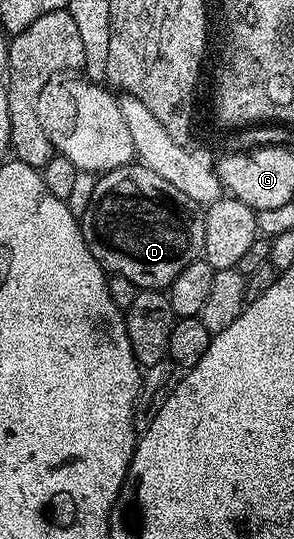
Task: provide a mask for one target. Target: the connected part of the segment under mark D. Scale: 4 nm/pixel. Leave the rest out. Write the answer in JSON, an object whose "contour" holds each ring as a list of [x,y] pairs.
{"contour":[[[138,162],[104,172],[96,179],[93,198],[89,198],[89,206],[81,217],[81,227],[85,242],[99,265],[108,273],[129,278],[139,290],[170,289],[177,274],[203,254],[205,222],[200,205],[181,194],[173,182],[165,182],[165,178],[153,174],[153,170]]]}

